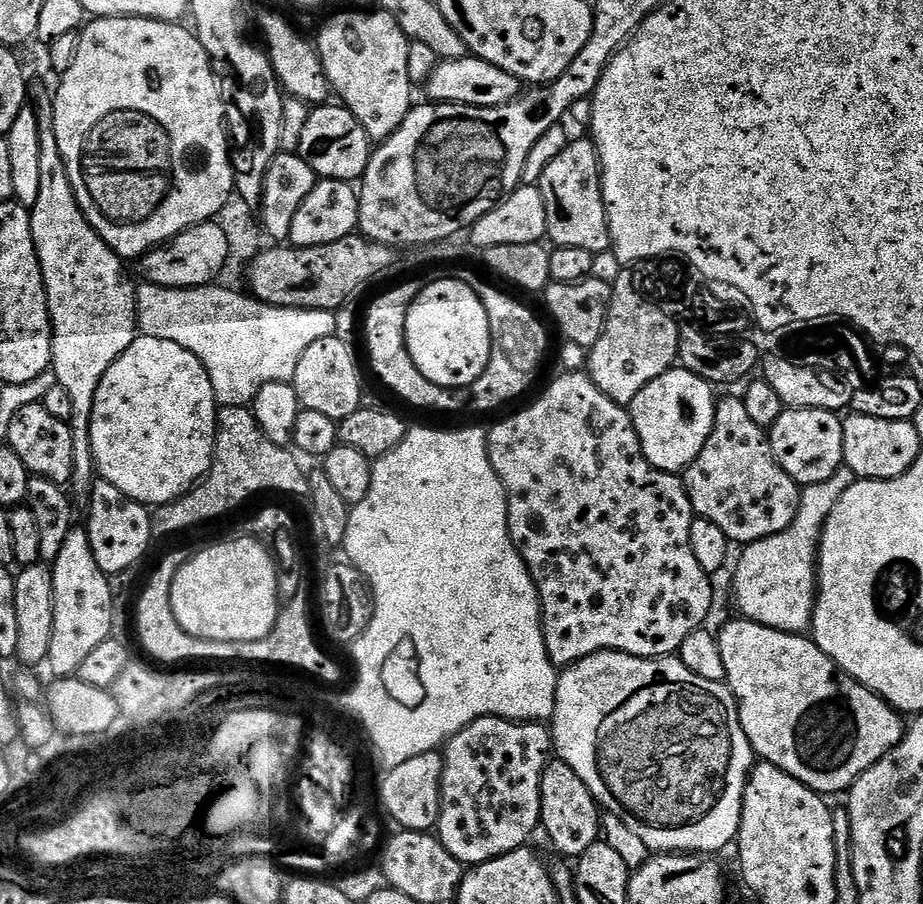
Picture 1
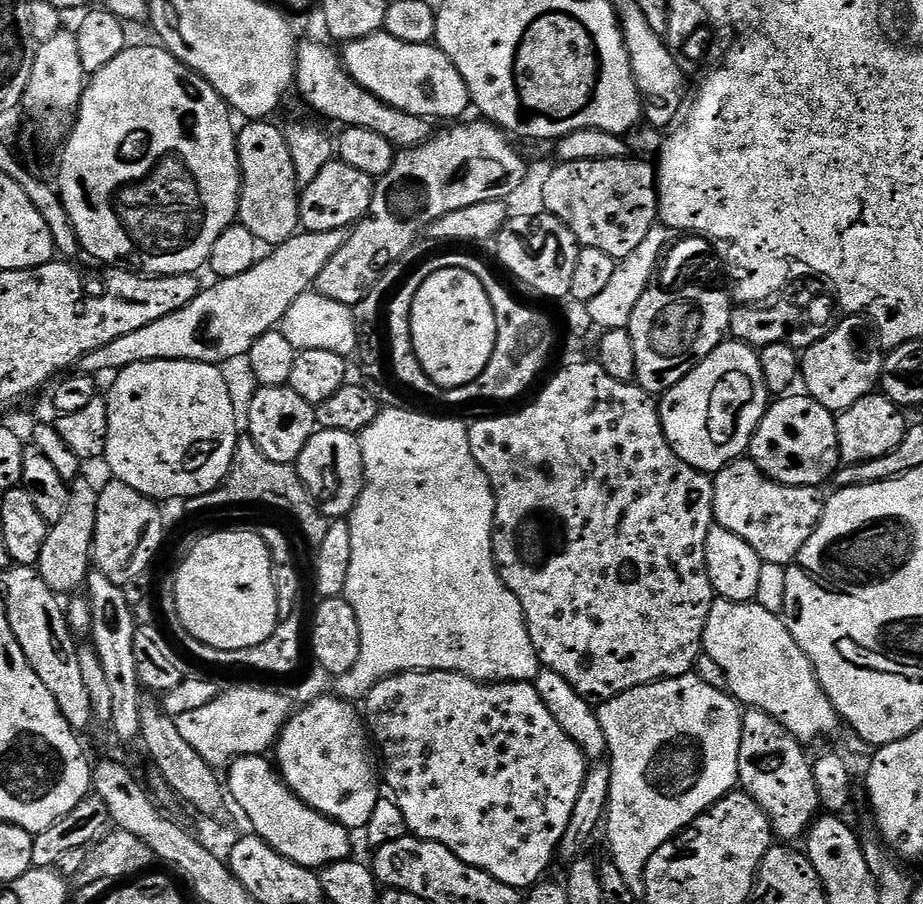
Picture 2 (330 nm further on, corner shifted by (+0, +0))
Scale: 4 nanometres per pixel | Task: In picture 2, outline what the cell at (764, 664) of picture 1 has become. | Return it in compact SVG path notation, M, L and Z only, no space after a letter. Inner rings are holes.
M719 598L713 599L712 609L704 627L703 651L722 670L726 670L727 691L741 705L757 708L770 718L782 722L801 744L832 736L842 721L826 690L820 685L810 658L794 642L787 623L777 613L755 602L743 604Z

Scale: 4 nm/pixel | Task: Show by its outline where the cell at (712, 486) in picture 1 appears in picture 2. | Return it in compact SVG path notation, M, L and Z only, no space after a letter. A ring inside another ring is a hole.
M741 458L727 464L721 472L715 473L712 485L714 486L712 514L715 523L730 530L730 534L738 534L738 538L742 538L742 542L749 544L766 564L787 566L793 563L799 557L802 546L806 546L810 534L814 534L824 513L825 497L820 496L821 489L819 487L799 488L789 484L779 484L776 480L768 477L751 458Z

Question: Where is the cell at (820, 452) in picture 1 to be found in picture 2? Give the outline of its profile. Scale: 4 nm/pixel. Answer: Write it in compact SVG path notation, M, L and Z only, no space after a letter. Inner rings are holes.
M784 394L773 399L752 439L750 458L779 484L799 488L824 486L841 467L836 416L807 394Z

